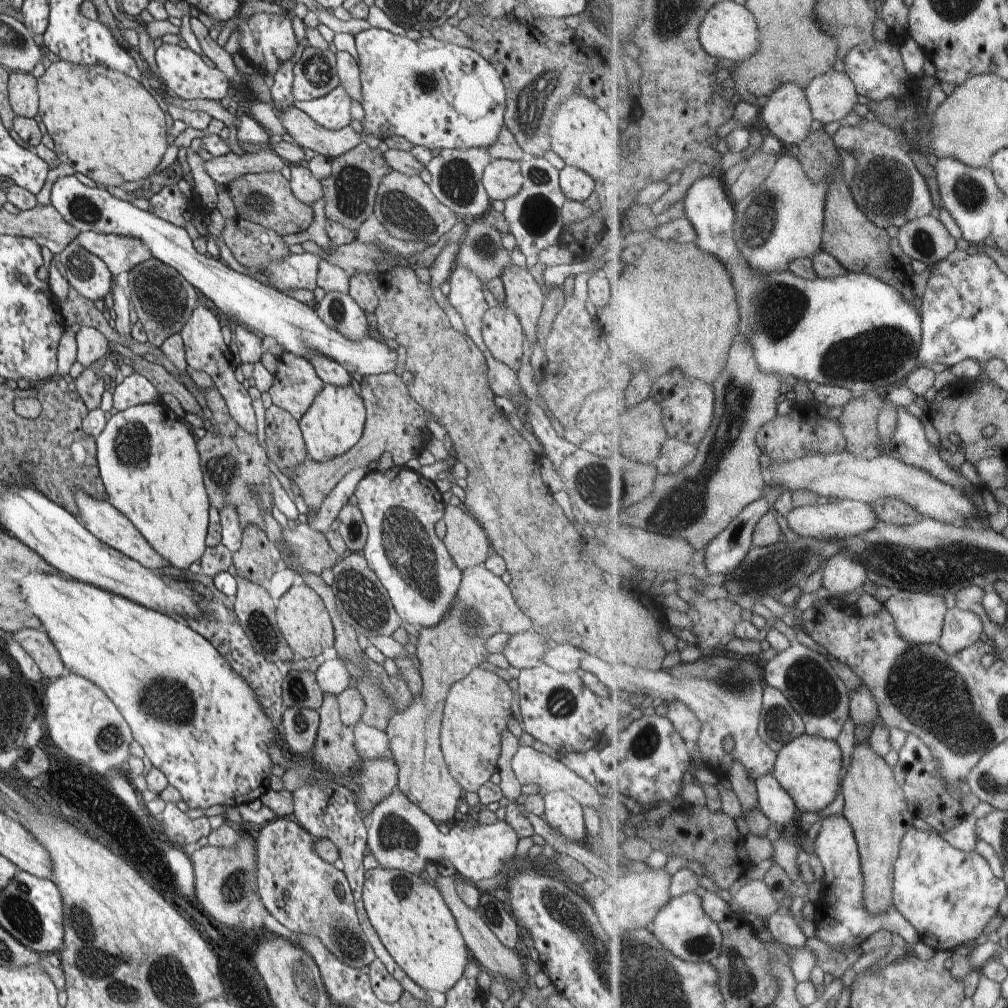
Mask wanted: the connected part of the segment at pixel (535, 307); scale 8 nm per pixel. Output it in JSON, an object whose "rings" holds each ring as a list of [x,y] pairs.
{"rings":[[[511,264],[501,274],[506,304],[520,319],[523,332],[532,346],[536,343],[536,330],[542,315],[545,296],[529,268]]]}

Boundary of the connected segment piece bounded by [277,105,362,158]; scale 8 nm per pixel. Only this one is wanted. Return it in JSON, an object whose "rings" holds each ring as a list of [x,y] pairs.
{"rings":[[[294,105],[277,114],[277,117],[296,144],[315,150],[327,158],[342,156],[362,142],[360,134],[352,126],[346,125],[340,130],[328,130]]]}

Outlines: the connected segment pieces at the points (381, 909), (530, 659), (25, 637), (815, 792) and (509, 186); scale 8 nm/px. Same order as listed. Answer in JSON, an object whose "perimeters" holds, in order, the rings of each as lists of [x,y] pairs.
{"perimeters":[[[[377,867],[363,884],[363,903],[378,935],[396,964],[425,991],[448,992],[464,974],[470,957],[467,944],[442,893],[421,874]]],[[[525,632],[524,634],[512,635],[508,640],[503,654],[510,665],[516,668],[530,668],[542,658],[546,652],[546,642],[548,638],[538,636],[535,632]]],[[[26,627],[14,633],[14,640],[32,656],[40,672],[46,678],[50,678],[50,681],[67,673],[62,658],[58,654],[54,642],[48,638],[46,630]]],[[[807,732],[779,752],[774,773],[796,799],[799,810],[817,813],[828,808],[832,802],[836,802],[840,790],[843,792],[842,770],[844,770],[842,746],[834,739],[825,739]]],[[[491,159],[484,168],[482,184],[493,200],[505,201],[516,196],[522,188],[521,162],[508,159]]]]}

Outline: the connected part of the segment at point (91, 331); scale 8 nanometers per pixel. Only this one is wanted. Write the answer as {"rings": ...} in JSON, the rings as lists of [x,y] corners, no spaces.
{"rings":[[[80,327],[76,333],[77,357],[76,360],[88,368],[98,358],[103,358],[112,353],[112,345],[106,340],[106,336],[92,327]]]}

